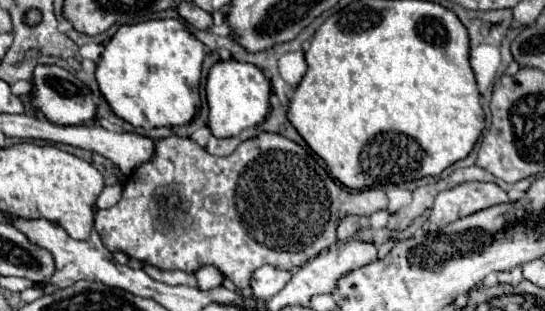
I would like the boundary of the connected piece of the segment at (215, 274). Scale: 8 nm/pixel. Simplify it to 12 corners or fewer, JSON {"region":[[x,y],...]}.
{"region":[[212,265],[200,267],[194,275],[200,289],[220,285],[224,275]]}

